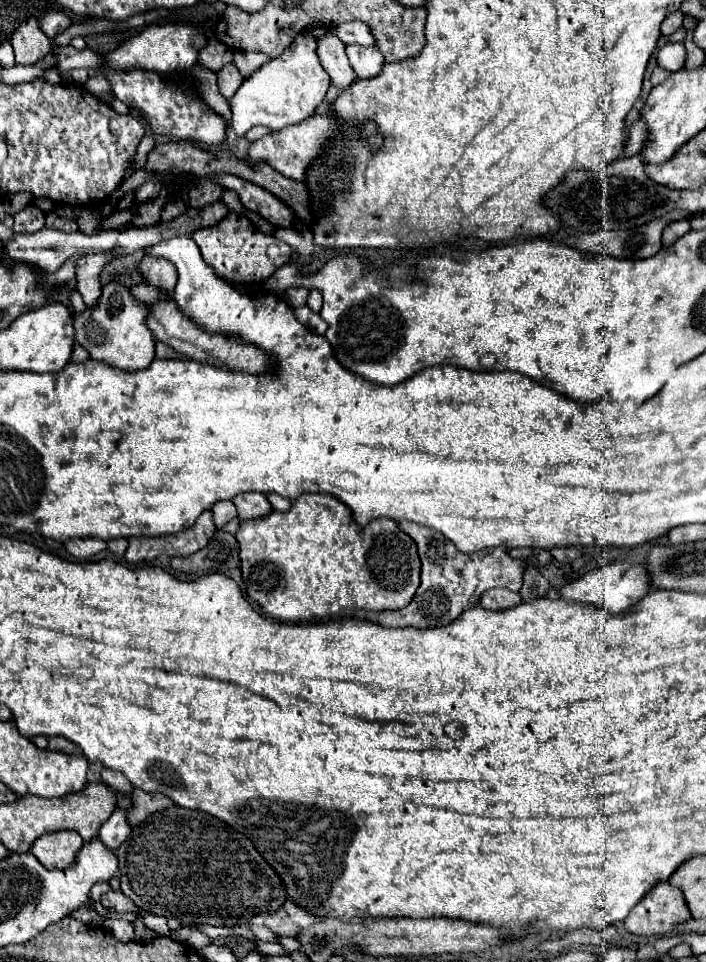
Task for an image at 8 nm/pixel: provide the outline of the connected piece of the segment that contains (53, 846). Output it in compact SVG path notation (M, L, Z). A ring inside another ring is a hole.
M56 831L38 837L32 845L32 853L46 869L66 869L76 859L82 843L76 831Z

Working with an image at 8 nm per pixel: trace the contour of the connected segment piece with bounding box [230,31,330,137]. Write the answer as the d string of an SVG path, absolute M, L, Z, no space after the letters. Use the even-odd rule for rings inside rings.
M302 31L294 39L294 43L288 49L284 49L280 57L268 61L254 75L244 79L236 95L230 99L232 107L230 125L240 137L246 135L256 125L264 125L272 131L296 125L316 113L318 105L326 97L328 87L330 87L330 77L318 61L316 39L312 37L310 31Z

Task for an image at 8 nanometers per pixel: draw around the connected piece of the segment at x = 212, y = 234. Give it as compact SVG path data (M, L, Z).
M226 217L224 221L216 223L216 225L208 227L208 229L194 231L192 237L194 237L194 241L200 247L204 261L216 271L218 277L234 281L234 283L242 283L242 285L266 281L276 269L280 269L284 263L288 263L290 253L292 253L290 245L286 245L280 239L276 239L276 259L272 259L270 253L268 253L270 245L274 243L272 233L260 231L246 217L236 217L236 219Z

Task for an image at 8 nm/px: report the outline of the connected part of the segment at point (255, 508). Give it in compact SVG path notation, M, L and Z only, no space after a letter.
M244 493L244 495L236 495L232 499L232 503L238 509L238 517L244 519L256 519L256 517L264 517L272 511L272 505L268 503L264 493Z

